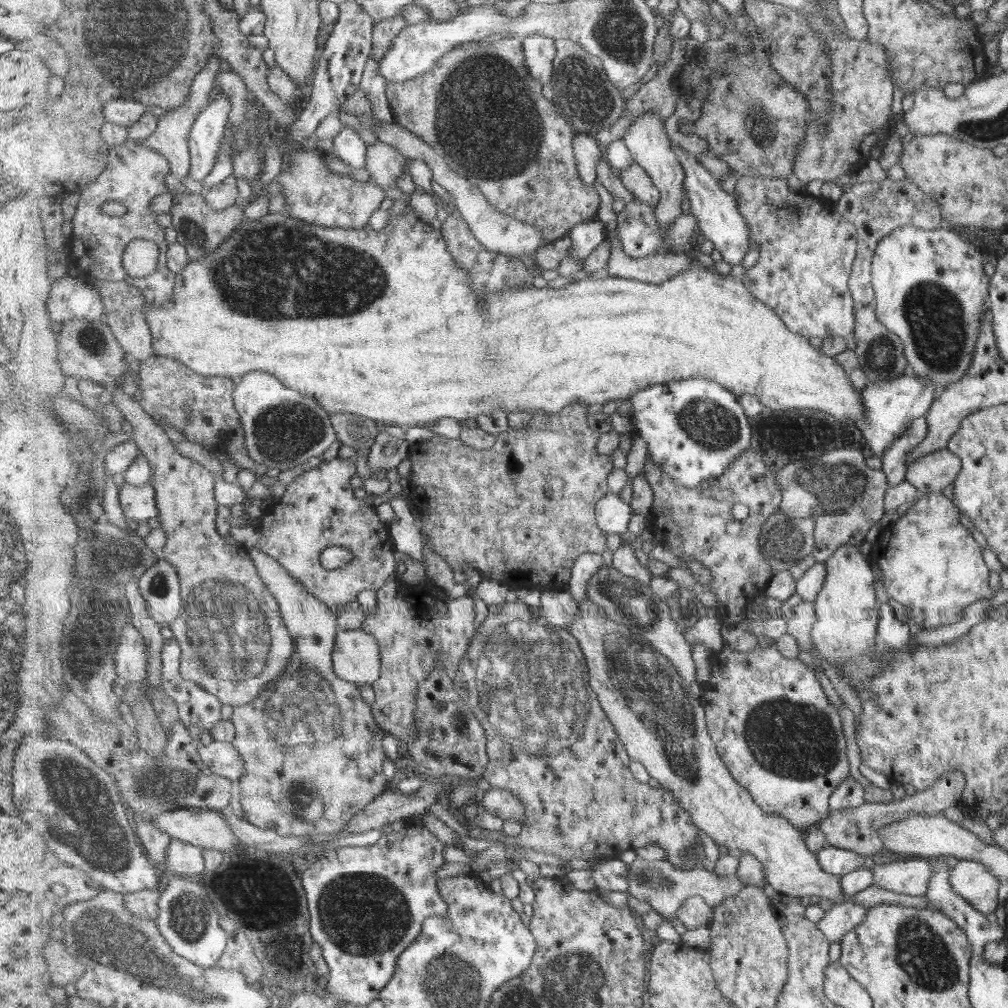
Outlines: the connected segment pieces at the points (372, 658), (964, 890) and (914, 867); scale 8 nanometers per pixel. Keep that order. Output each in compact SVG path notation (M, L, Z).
M359 629L339 632L336 638L333 662L337 675L360 687L376 683L382 670L377 637Z
M957 859L949 874L953 892L964 897L977 912L989 914L997 908L995 874L977 861Z
M926 858L874 864L872 869L873 884L899 895L925 895L932 878L931 860Z

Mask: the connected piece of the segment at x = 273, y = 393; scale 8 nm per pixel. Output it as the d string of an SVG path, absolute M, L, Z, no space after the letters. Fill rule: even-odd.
M253 371L242 376L236 381L234 400L237 411L241 413L245 448L253 461L264 464L267 468L287 471L295 466L301 466L307 460L311 460L313 456L324 456L331 448L331 444L337 442L337 432L331 424L330 414L325 411L321 403L313 399L312 396L289 388L288 385L269 372Z

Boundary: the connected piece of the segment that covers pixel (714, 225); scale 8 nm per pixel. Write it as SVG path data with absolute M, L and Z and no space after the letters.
M671 140L673 152L675 152L685 168L686 196L690 200L689 213L696 219L701 234L713 243L722 259L730 265L742 264L743 258L747 257L749 247L752 245L751 229L748 221L741 214L737 207L737 198L732 194L727 194L719 185L719 179L713 178L713 174L702 166L701 163L687 149L683 149L679 143Z

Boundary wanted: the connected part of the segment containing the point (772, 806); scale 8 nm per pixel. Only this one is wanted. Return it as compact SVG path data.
M726 644L725 651L713 656L713 680L709 680L707 684L702 685L702 688L705 692L701 700L706 708L708 730L713 740L716 741L720 758L728 766L731 774L745 788L748 788L757 804L761 805L761 808L764 808L768 813L784 816L785 819L803 831L813 829L819 822L827 819L832 813L830 810L831 795L837 790L837 787L841 786L841 783L845 782L845 779L851 777L849 775L851 774L851 764L849 764L849 756L847 756L847 736L845 736L845 730L843 730L843 720L841 720L839 708L829 702L827 694L823 692L821 680L817 678L812 665L801 663L799 659L786 657L775 644L768 647L757 645L749 652L738 652Z

